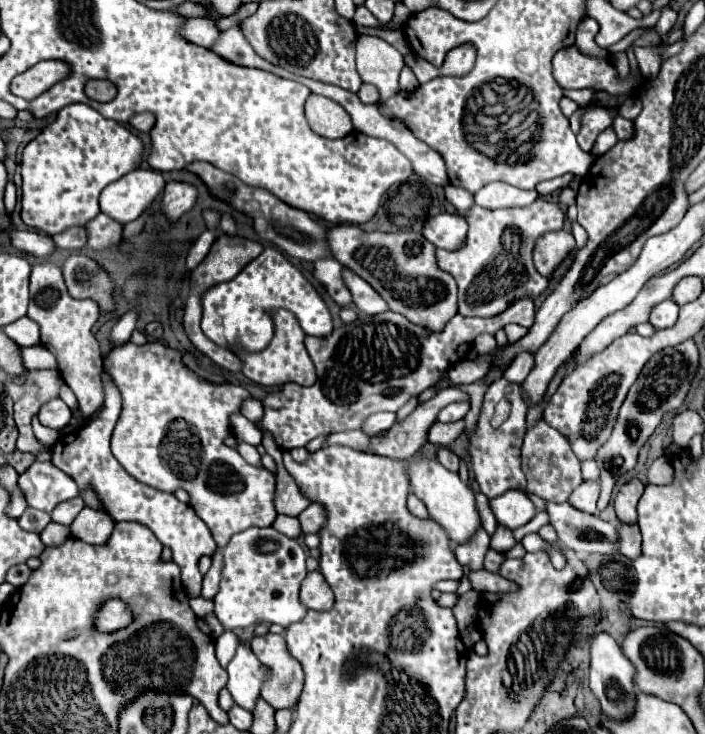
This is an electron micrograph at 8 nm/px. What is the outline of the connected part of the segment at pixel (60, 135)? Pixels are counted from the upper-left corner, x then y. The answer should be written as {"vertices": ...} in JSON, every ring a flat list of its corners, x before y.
{"vertices":[[73,103,63,107,55,121,49,123,25,149,21,157,21,219,27,227,43,231,47,235,57,235,69,227,85,225,99,215,99,193,109,183,121,179,125,173,137,169,141,161,143,143,127,127,117,121,105,119,93,107,85,103]]}

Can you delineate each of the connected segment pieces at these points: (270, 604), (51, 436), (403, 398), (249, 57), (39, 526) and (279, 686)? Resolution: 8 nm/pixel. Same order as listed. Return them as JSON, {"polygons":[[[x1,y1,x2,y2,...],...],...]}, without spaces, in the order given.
{"polygons":[[[251,527,235,533,221,549,221,555,223,571,219,593,213,599,213,613,227,631,259,623,277,623,287,627,307,613,299,601,299,585,307,575,305,551,295,539,285,537,273,527]],[[35,417,35,421,33,421,33,433,35,433,37,441,39,441,43,447,51,447,51,445,59,439,59,431,47,429,47,427,39,425,39,419,37,419,37,417]],[[523,297,519,301,513,301,503,313,479,319,479,317,463,317,455,315,443,331,429,331,421,325,411,323,407,317,385,311,377,317,359,313,353,323,341,325,339,329,333,329,329,337,305,337,305,347,317,367,317,375,321,375,315,385,311,387,299,387,295,383,285,383,285,387,277,393,269,393,263,403,263,417,257,423,257,429,261,433,271,433,273,441,281,451,291,451,295,447,305,447,313,437,325,435,325,433,337,433,337,431,349,431,349,429,361,429,365,417,377,413,377,411,399,411,407,403,407,399,415,393,423,393,427,387,431,387,449,367,451,363,457,363,461,359,459,349,471,347,469,341,473,341,479,333,497,333,507,323,517,323,523,327,531,327,535,319,535,307,529,297]],[[235,23,231,29,223,31,217,41,213,43,213,47,209,47,213,53,217,53,219,57,223,57,229,63,235,65,243,65,243,67,255,67,255,69,263,69,269,73,275,73,279,77,287,77,291,79,293,75,277,65,271,65,265,59,259,59,259,55,253,51,253,47,249,45,249,41,245,39,239,23]],[[31,507,25,509,25,513,21,515,19,519,19,527,23,527,25,531,35,531,35,533,41,533,47,523,51,521,51,515,49,513,43,513,43,511,35,511]],[[253,635,251,649,265,665,271,675,261,687,261,697,275,709,295,709,301,689,303,689,303,671,299,661,287,657,287,647,283,645,283,635]]]}

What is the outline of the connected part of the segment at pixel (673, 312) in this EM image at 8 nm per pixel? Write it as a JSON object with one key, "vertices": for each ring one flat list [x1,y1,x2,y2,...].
{"vertices":[[667,299,667,301,661,301,659,305,655,305,649,313,649,323,655,327,655,329,665,329,665,327,671,327,675,325,679,317,679,307,675,305,675,301]]}

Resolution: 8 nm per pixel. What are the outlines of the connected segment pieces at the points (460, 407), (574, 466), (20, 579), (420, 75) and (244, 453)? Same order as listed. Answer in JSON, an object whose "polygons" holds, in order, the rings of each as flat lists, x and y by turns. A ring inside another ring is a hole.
{"polygons":[[[457,401,447,405,441,413,439,413,439,421,441,423,451,423,451,421,459,421,463,419,469,411,469,401]],[[543,417,527,431,523,449,521,449,521,459,523,459,523,473,527,477,527,491,539,495,545,501,553,503,565,503,571,491,583,483,581,479,581,469,579,469,579,459,571,451,569,441,553,427,549,427]],[[13,565,9,571,7,571,7,581,15,587,23,585,27,581,27,577,31,575,31,569,27,565]],[[407,53,405,55,405,65,411,67,411,71,415,73,415,77,419,79,419,83,427,83,435,77,441,77,441,69,433,67,429,61,425,61,423,57,419,55,413,55,413,53]],[[237,441,237,451,241,453,241,457,243,457,247,463,251,463,251,465,255,465,255,467,261,467,259,453,257,453,257,449,255,449,253,445,249,445,249,443,245,443,245,441]]]}

